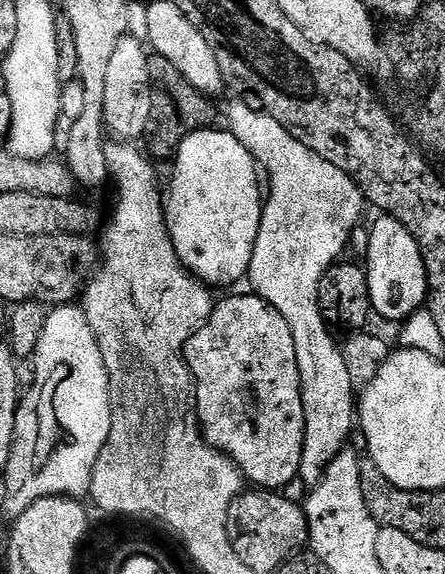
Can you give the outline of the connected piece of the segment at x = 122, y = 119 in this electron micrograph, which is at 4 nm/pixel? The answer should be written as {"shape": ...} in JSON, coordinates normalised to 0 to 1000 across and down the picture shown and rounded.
{"shape":[[[285,63],[252,84],[252,105],[243,105],[243,125],[234,125],[234,167],[229,204],[236,225],[247,225],[265,244],[310,244],[337,225],[346,152],[337,134],[337,94],[317,64]]]}

